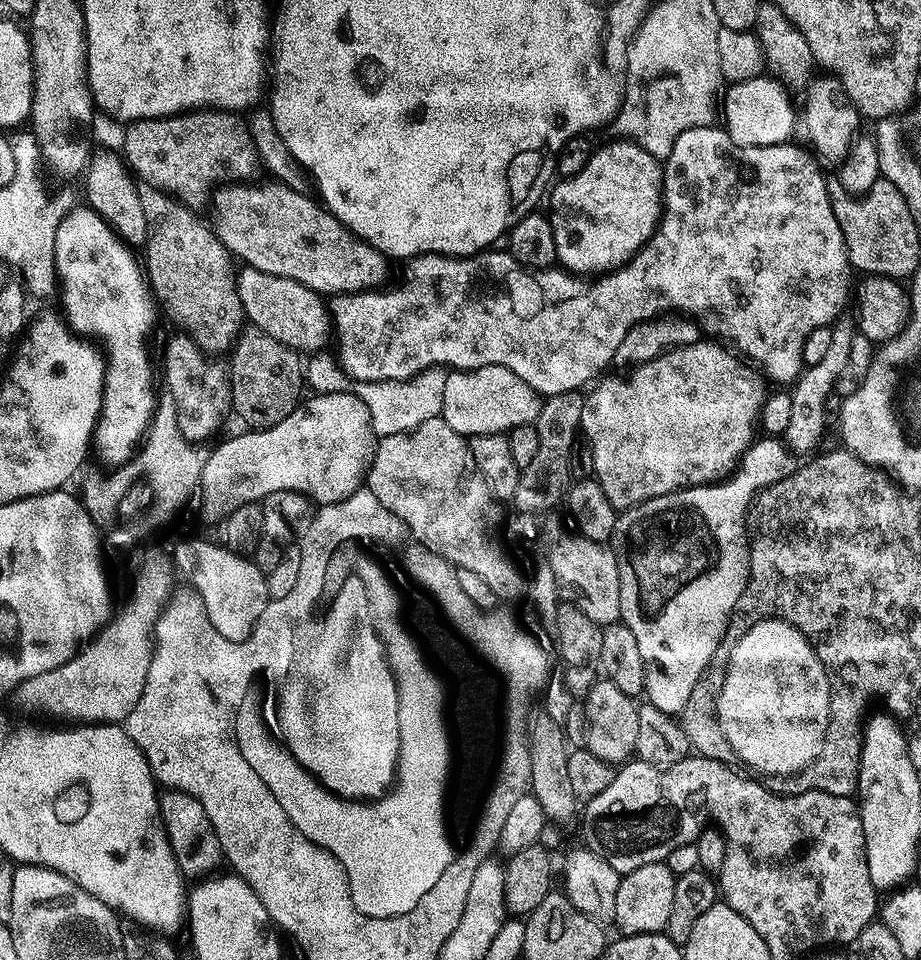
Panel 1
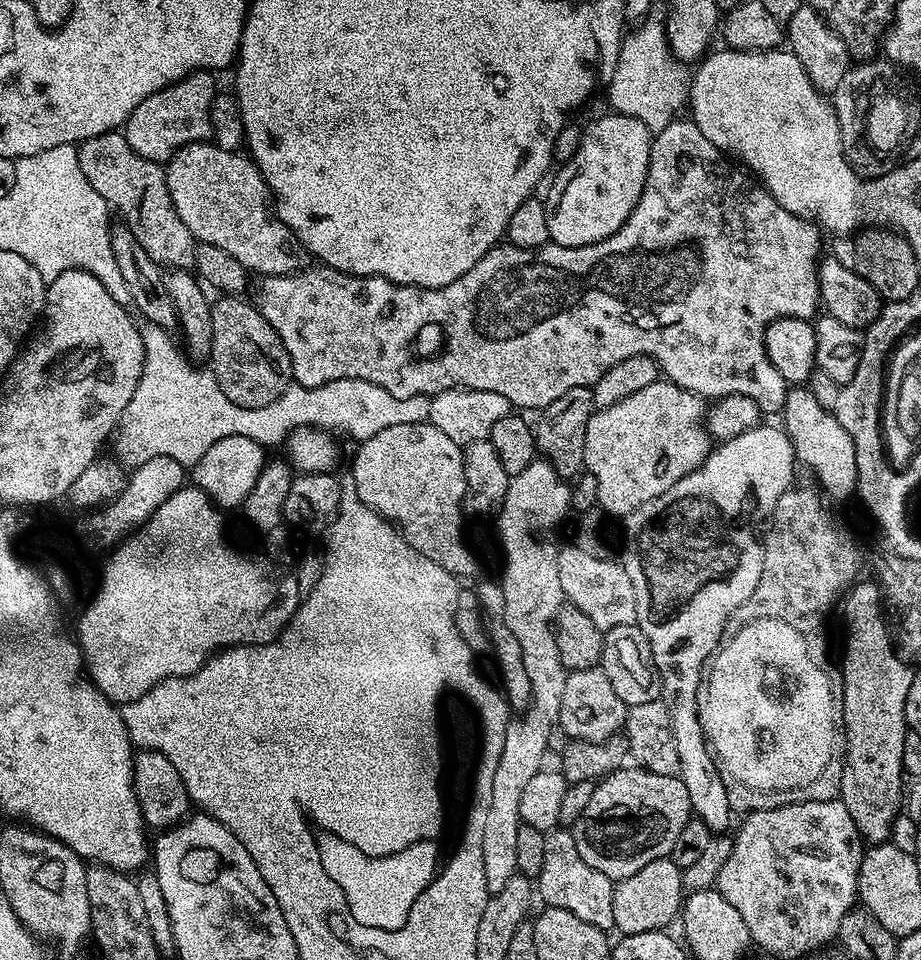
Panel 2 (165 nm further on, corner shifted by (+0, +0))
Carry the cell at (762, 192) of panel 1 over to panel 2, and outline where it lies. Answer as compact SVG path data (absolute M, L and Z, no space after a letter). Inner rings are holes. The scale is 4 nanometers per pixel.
M677 118L670 122L670 126L655 133L644 193L642 198L638 198L630 218L626 218L624 225L602 242L581 248L567 248L549 242L535 250L497 246L489 250L473 268L466 270L462 278L441 288L415 288L412 284L395 284L381 276L347 276L345 272L335 272L327 266L315 266L309 272L293 271L286 276L263 277L259 281L258 307L266 322L270 322L273 330L280 335L282 346L286 346L286 354L290 354L293 381L304 388L317 388L332 380L365 380L382 386L382 390L394 394L394 398L431 398L451 388L473 388L502 394L502 398L515 407L517 404L520 408L542 410L570 390L595 386L606 370L624 360L632 356L649 356L665 379L697 396L719 398L742 394L758 405L761 413L777 415L783 409L788 385L765 354L764 334L769 324L784 316L812 320L817 315L822 304L818 275L818 261L822 256L820 236L821 229L813 221L790 214L790 210L783 208L767 188L757 183L743 167L733 163L718 146L714 146L714 142L710 142L710 138L698 130L694 121Z

